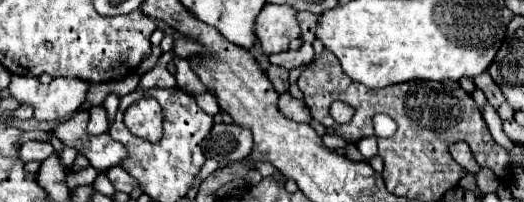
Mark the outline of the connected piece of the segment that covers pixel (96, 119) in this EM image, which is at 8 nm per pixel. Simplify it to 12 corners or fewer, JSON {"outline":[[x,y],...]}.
{"outline":[[103,105],[91,107],[87,131],[107,133],[109,117]]}

